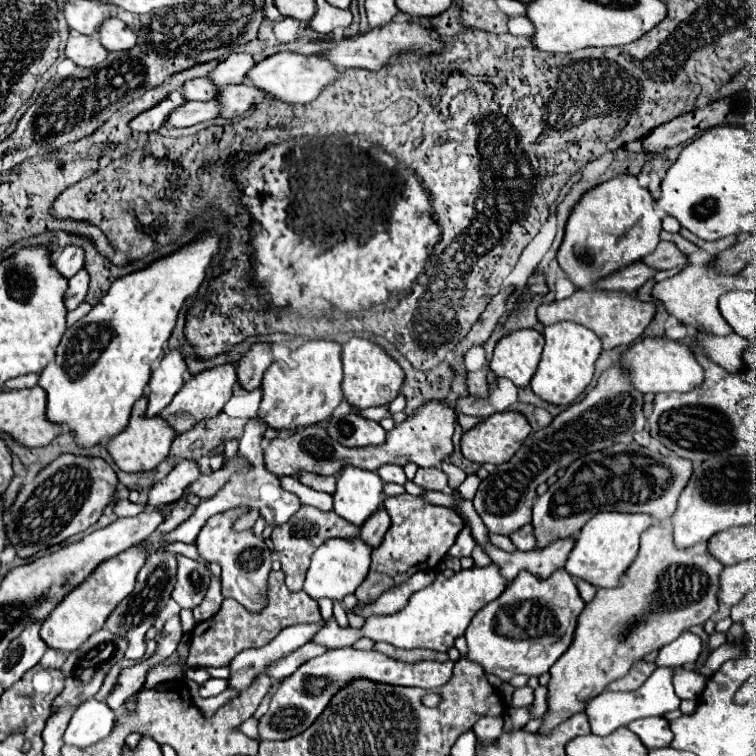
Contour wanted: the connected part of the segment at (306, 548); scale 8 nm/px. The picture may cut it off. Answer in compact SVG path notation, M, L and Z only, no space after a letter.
M302 506L290 520L288 524L276 526L272 530L270 540L274 542L274 552L280 558L282 570L286 574L286 586L292 592L302 590L306 572L308 572L308 564L310 564L310 556L312 552L322 546L326 540L330 538L346 538L346 540L354 540L356 536L360 536L360 528L356 528L354 524L348 524L346 520L342 520L340 516L336 516L336 512L322 512L318 508L312 506Z

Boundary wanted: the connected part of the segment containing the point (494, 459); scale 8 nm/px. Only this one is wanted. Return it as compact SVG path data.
M500 412L500 414L492 414L490 418L482 420L480 424L476 424L474 428L470 428L464 436L462 436L462 456L470 462L476 464L504 464L508 458L514 456L514 452L520 448L522 440L528 438L528 434L532 432L530 424L526 422L526 418L518 412Z

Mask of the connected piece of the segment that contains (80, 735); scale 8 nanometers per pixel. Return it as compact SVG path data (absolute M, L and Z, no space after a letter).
M90 698L82 706L78 706L70 718L70 724L64 734L64 742L86 748L106 738L114 726L114 712L106 702L98 702Z

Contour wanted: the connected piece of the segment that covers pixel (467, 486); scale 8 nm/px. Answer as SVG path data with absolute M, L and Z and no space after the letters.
M472 474L472 476L468 476L454 492L460 494L462 500L472 500L474 494L476 494L476 490L478 490L478 484L480 484L480 478L478 478L476 474Z

